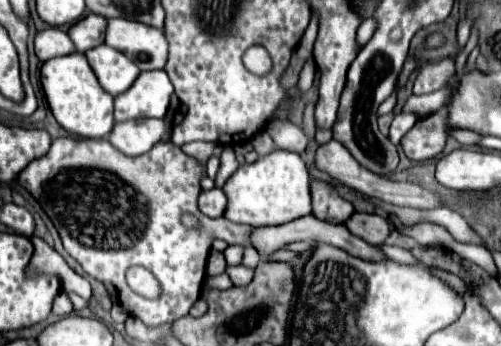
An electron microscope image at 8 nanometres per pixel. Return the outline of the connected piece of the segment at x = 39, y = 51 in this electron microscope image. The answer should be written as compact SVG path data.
M50 27L50 29L44 29L44 31L40 31L36 35L34 49L36 49L36 55L38 55L40 61L48 61L52 57L74 53L76 51L76 45L68 37L68 33Z

